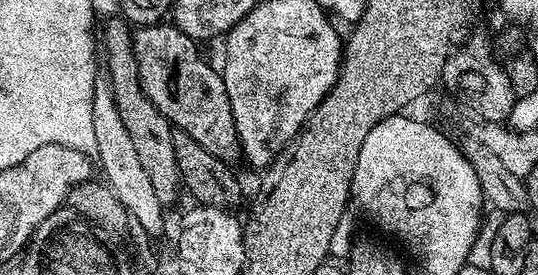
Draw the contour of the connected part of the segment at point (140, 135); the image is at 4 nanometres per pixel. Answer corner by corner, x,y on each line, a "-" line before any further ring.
122,18
111,20
101,28
101,48
107,51
106,75
113,86
113,102
117,102
117,111
121,113
121,122
125,130
129,130
129,138
133,138
133,146
141,158
141,166
149,174
149,182
153,182
153,191
164,206
171,206
175,195
181,192
181,177
177,166
177,154
173,154
173,125
164,118
161,110
153,106
147,91
141,86
141,78
137,70
135,57
135,41
133,28

